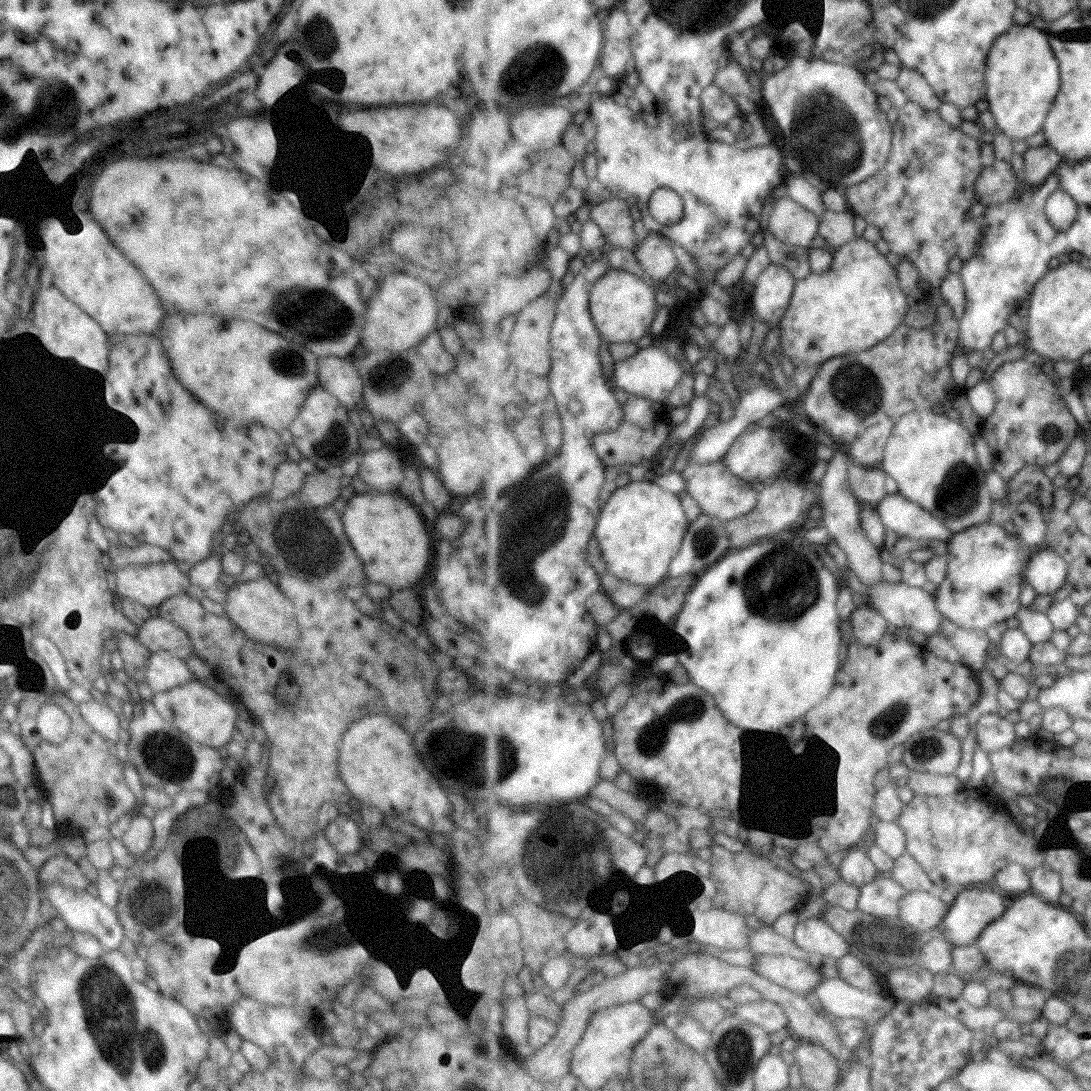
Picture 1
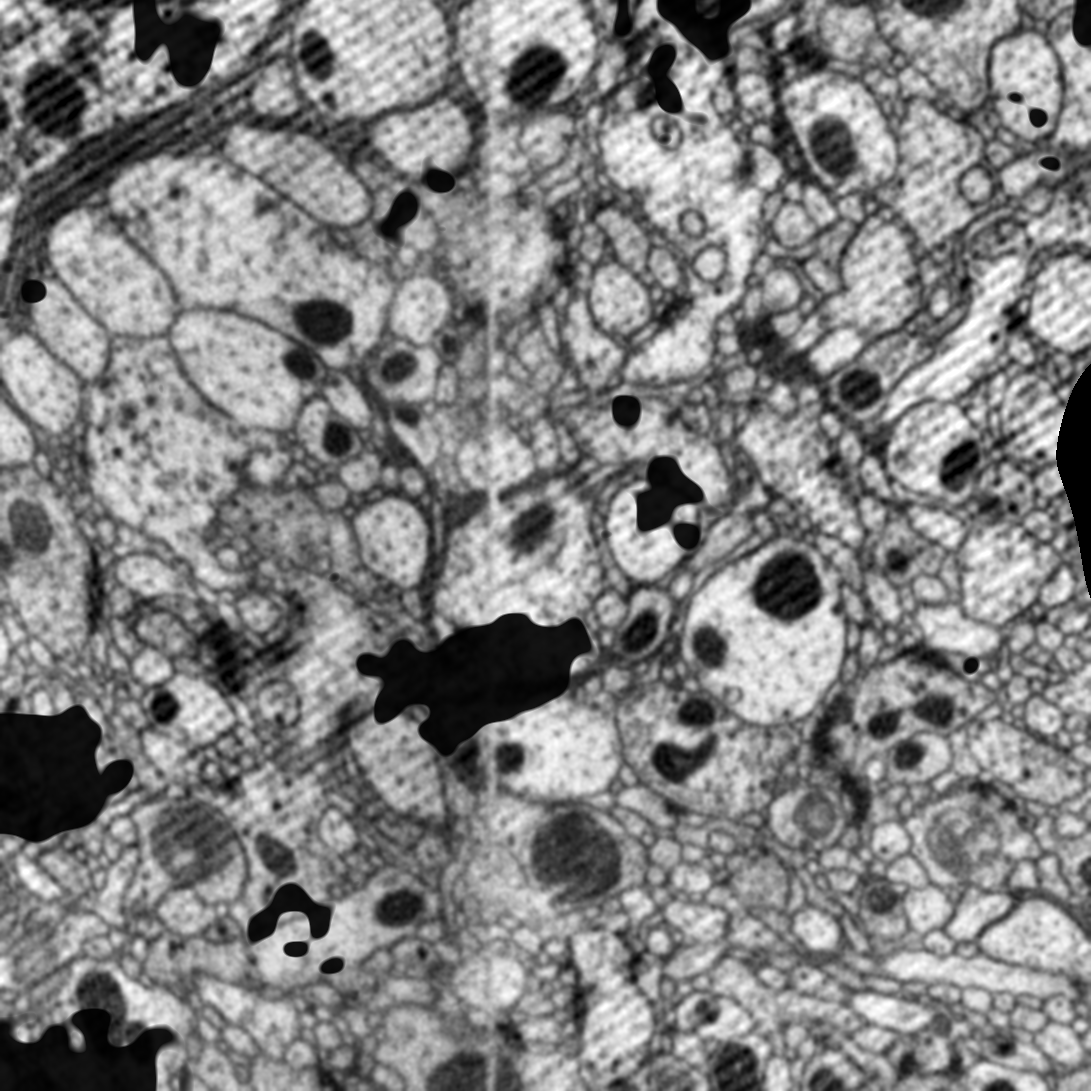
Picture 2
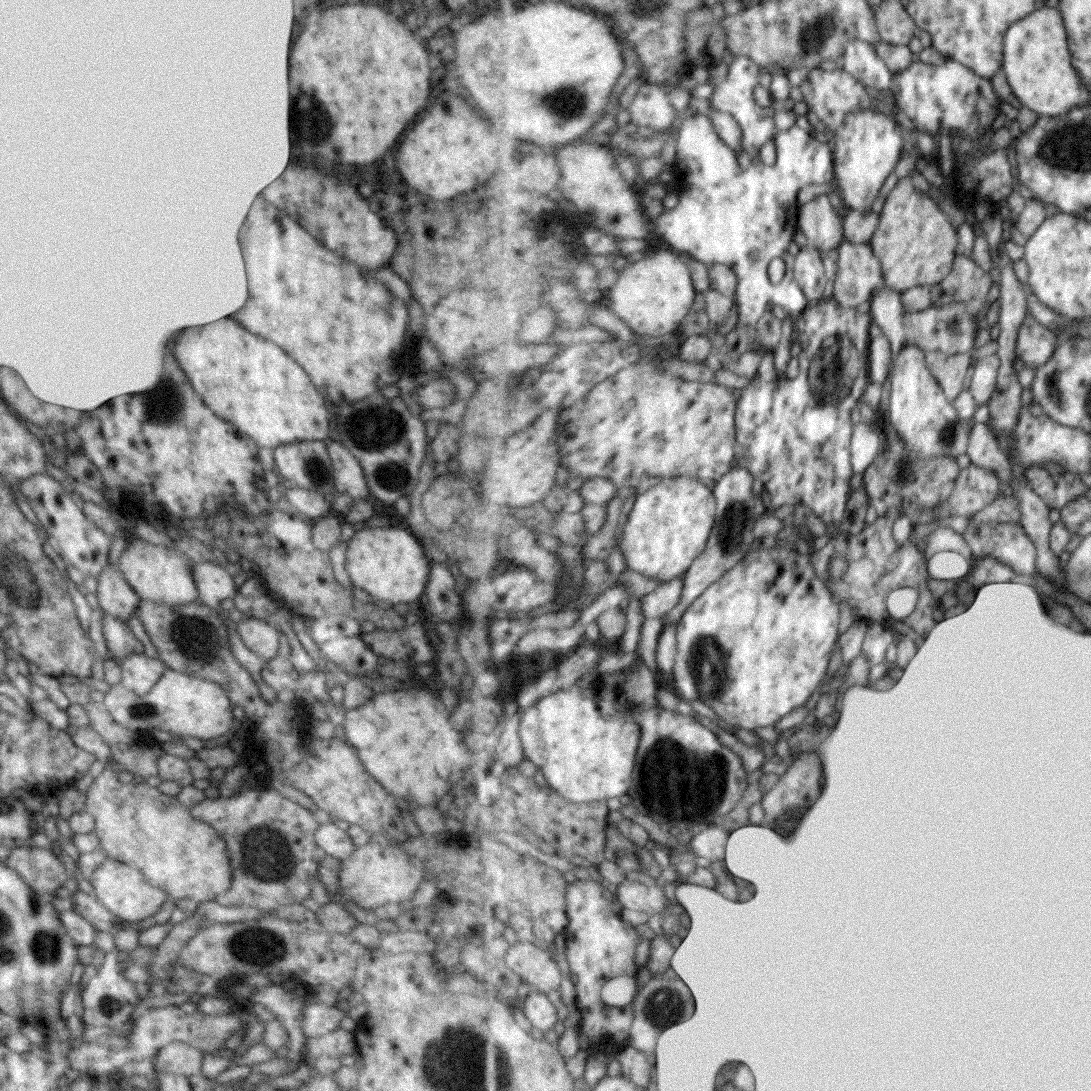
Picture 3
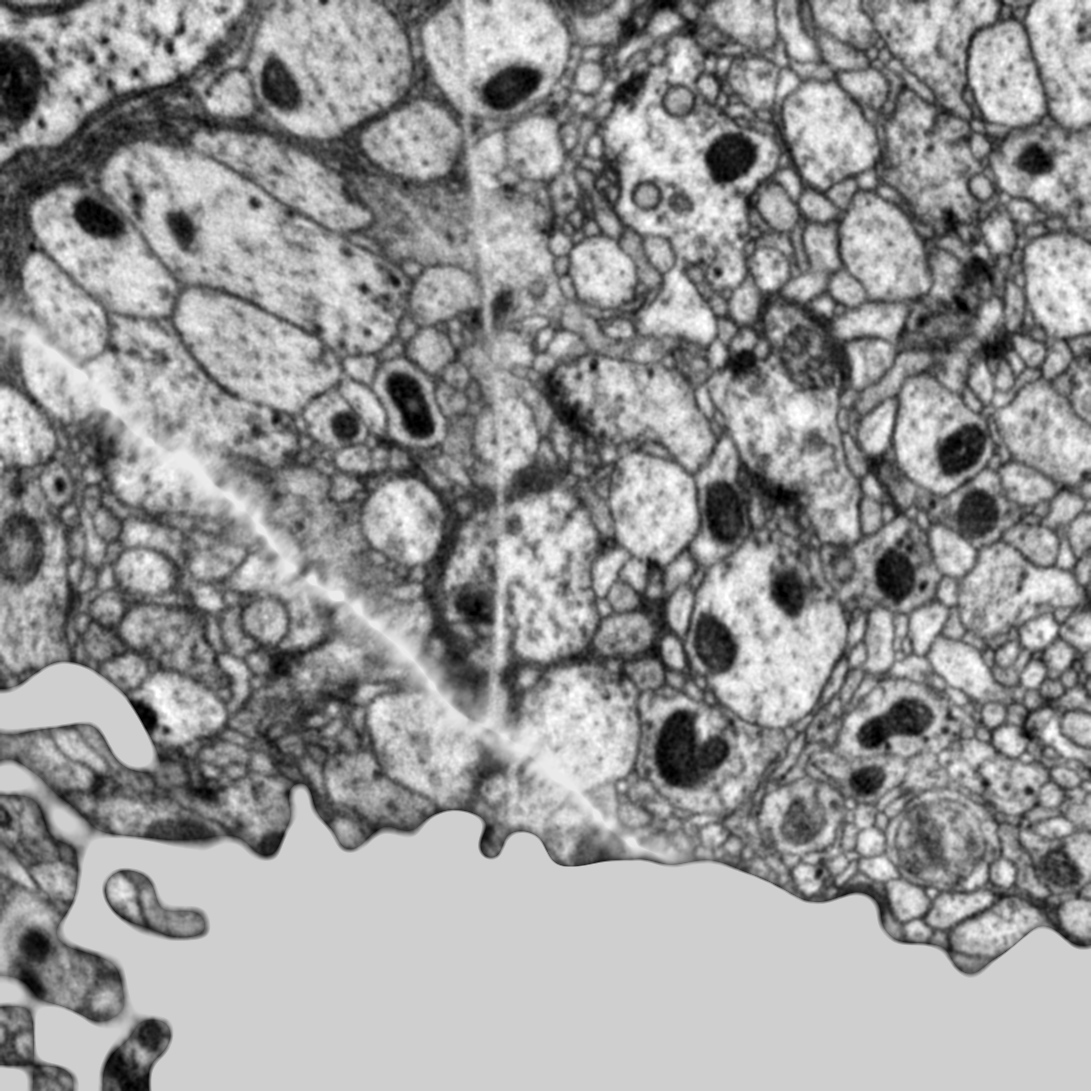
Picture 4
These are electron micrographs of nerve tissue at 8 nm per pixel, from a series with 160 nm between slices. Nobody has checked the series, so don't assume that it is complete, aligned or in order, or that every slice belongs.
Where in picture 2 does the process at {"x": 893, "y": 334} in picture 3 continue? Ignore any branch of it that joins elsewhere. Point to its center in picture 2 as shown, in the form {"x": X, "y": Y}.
{"x": 826, "y": 278}

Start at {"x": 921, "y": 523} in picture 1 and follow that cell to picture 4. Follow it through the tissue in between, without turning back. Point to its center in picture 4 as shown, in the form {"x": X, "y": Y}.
{"x": 953, "y": 555}

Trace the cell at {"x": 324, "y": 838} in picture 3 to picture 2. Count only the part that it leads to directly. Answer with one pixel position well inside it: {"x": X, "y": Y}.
{"x": 334, "y": 830}

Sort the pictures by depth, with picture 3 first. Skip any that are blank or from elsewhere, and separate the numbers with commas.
3, 4, 2, 1

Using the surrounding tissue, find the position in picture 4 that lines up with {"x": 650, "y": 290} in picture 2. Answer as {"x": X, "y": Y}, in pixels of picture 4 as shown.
{"x": 637, "y": 268}

